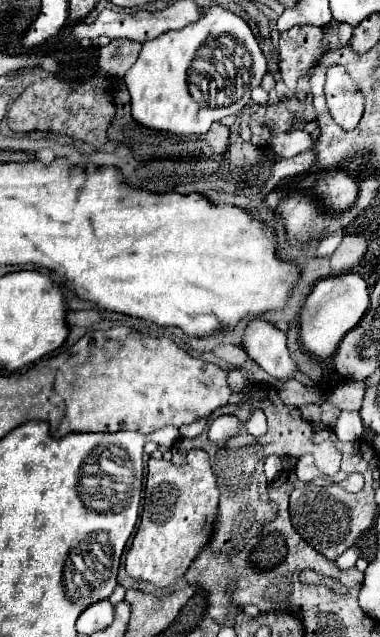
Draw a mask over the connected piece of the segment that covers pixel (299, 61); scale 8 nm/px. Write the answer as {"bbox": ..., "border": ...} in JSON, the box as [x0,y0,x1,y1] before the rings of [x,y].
{"bbox":[280,27,322,91],"border":[[[292,27],[280,35],[280,75],[282,81],[294,91],[296,81],[310,75],[316,61],[320,61],[322,27]]]}

